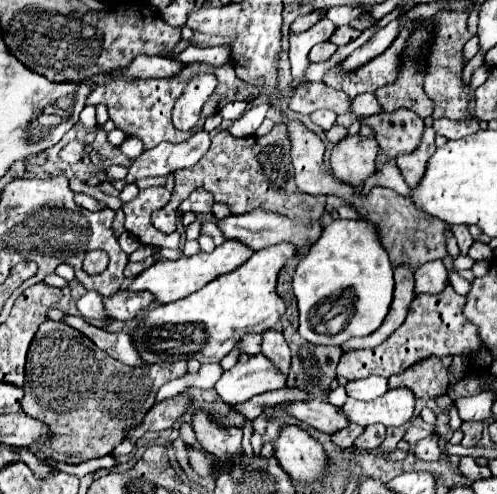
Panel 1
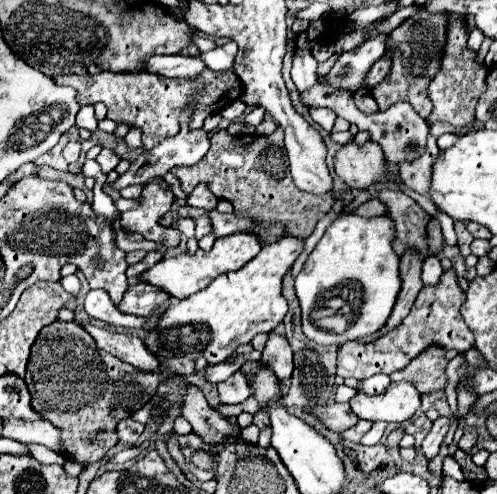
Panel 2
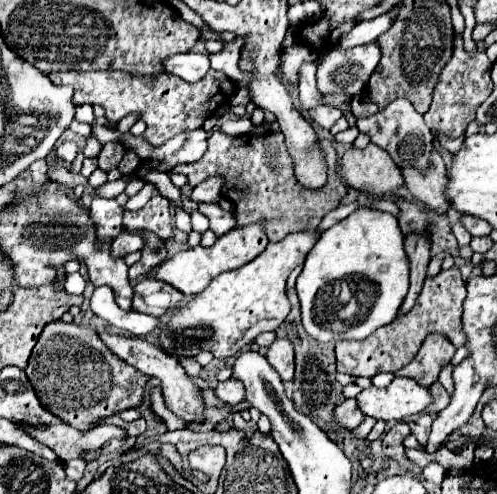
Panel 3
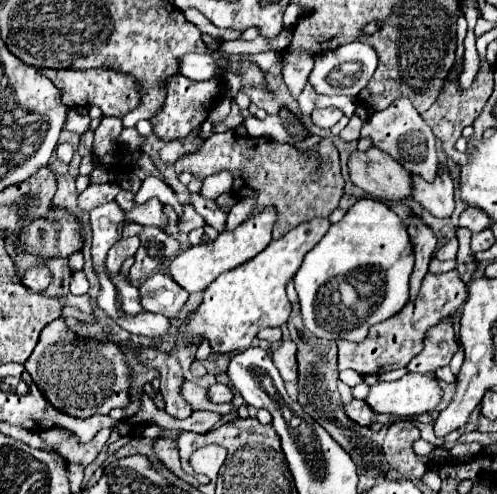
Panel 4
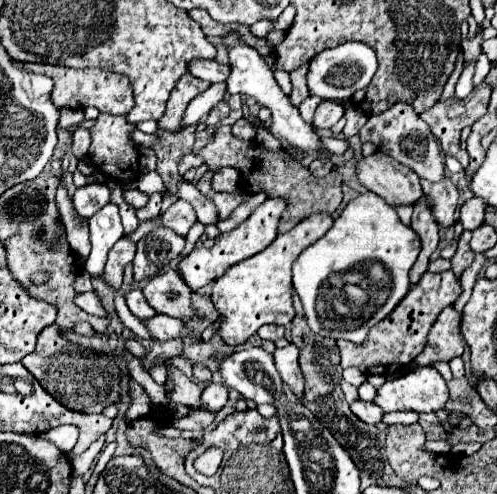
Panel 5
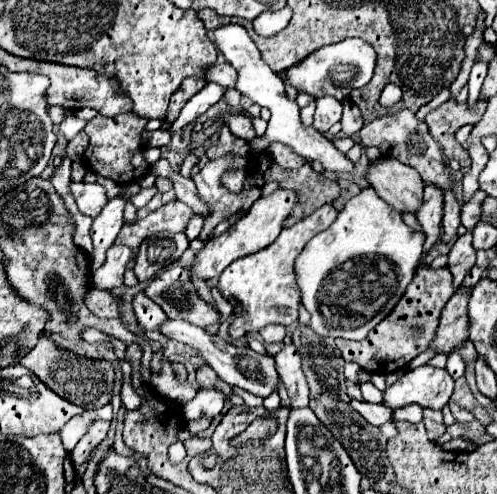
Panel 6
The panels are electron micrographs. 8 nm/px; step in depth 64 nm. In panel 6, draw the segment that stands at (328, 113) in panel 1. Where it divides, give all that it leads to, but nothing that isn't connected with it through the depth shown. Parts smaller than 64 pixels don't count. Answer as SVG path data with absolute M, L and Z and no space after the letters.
M324 96L316 100L316 114L314 114L314 128L318 132L326 132L330 130L330 126L334 126L336 122L340 122L342 118L342 104L332 98L332 96Z

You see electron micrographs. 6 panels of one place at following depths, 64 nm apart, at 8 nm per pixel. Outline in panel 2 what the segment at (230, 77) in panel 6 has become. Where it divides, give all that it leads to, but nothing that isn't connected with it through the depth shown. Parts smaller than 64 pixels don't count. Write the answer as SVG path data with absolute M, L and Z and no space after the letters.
M148 56L144 58L144 68L150 74L160 74L166 78L196 78L204 70L204 62L192 56Z

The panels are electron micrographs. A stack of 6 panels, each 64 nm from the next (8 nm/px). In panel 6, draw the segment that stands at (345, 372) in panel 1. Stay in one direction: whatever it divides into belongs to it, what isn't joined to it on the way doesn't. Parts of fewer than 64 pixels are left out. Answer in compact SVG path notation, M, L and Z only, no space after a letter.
M422 266L416 272L412 284L408 286L404 300L400 300L400 304L396 304L396 308L362 342L336 338L336 346L340 348L342 358L346 362L356 362L360 368L366 366L364 370L378 374L390 374L400 368L406 368L408 362L422 354L432 342L440 312L454 292L456 290L452 286L452 274L448 272L448 268L434 270L430 266Z

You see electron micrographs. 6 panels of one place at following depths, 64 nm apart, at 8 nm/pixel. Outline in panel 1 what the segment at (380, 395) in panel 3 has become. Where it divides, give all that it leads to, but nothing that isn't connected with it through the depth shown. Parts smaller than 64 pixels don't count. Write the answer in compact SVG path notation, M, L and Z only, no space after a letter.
M394 388L370 402L348 398L342 406L342 412L348 418L348 422L358 426L368 426L368 424L402 426L412 418L414 404L416 398L412 396L412 392L408 392L408 388L400 388L400 390Z

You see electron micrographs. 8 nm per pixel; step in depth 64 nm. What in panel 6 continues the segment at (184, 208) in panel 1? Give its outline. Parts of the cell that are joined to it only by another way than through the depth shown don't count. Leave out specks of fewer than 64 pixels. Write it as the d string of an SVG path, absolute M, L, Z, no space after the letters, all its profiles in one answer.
M235 169L228 171L222 176L222 186L230 192L239 193L243 189L246 171Z

